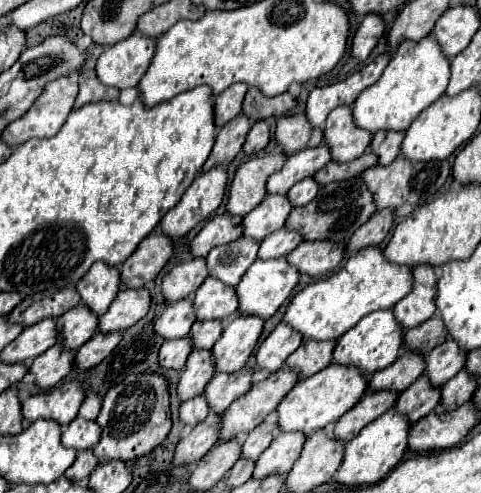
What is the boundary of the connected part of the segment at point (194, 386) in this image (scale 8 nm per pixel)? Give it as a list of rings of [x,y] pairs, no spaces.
[[[192,350],[176,386],[180,402],[200,396],[212,374],[214,374],[214,364],[210,358],[210,350]]]

